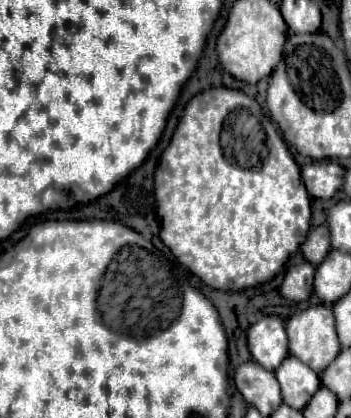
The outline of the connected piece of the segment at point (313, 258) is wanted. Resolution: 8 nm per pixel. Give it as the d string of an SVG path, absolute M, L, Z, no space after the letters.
M325 224L309 230L307 240L301 244L301 252L315 266L323 262L323 256L329 252L329 232Z

